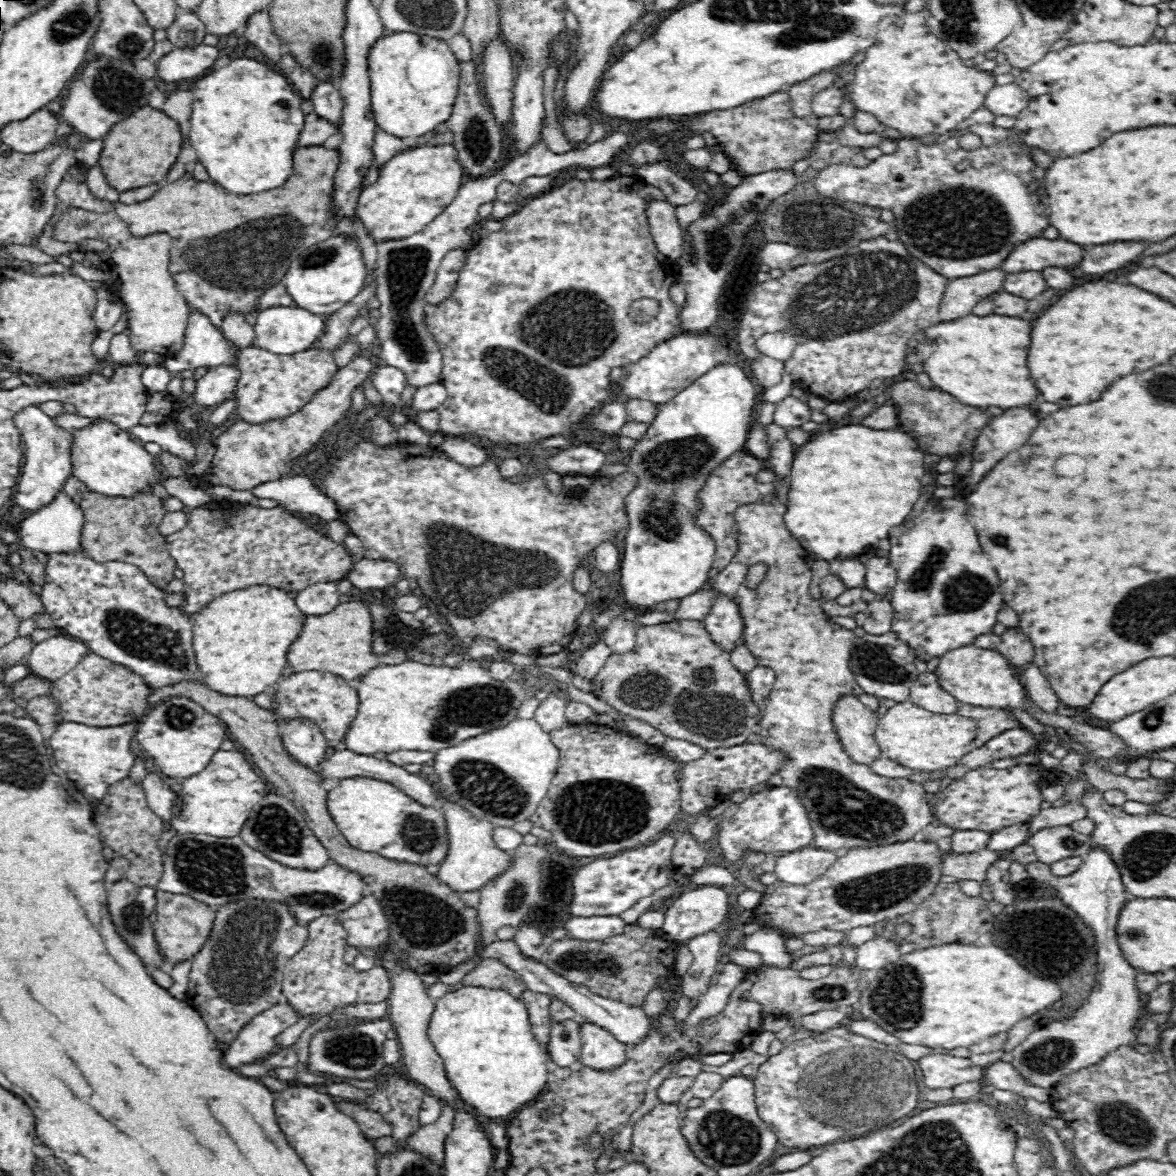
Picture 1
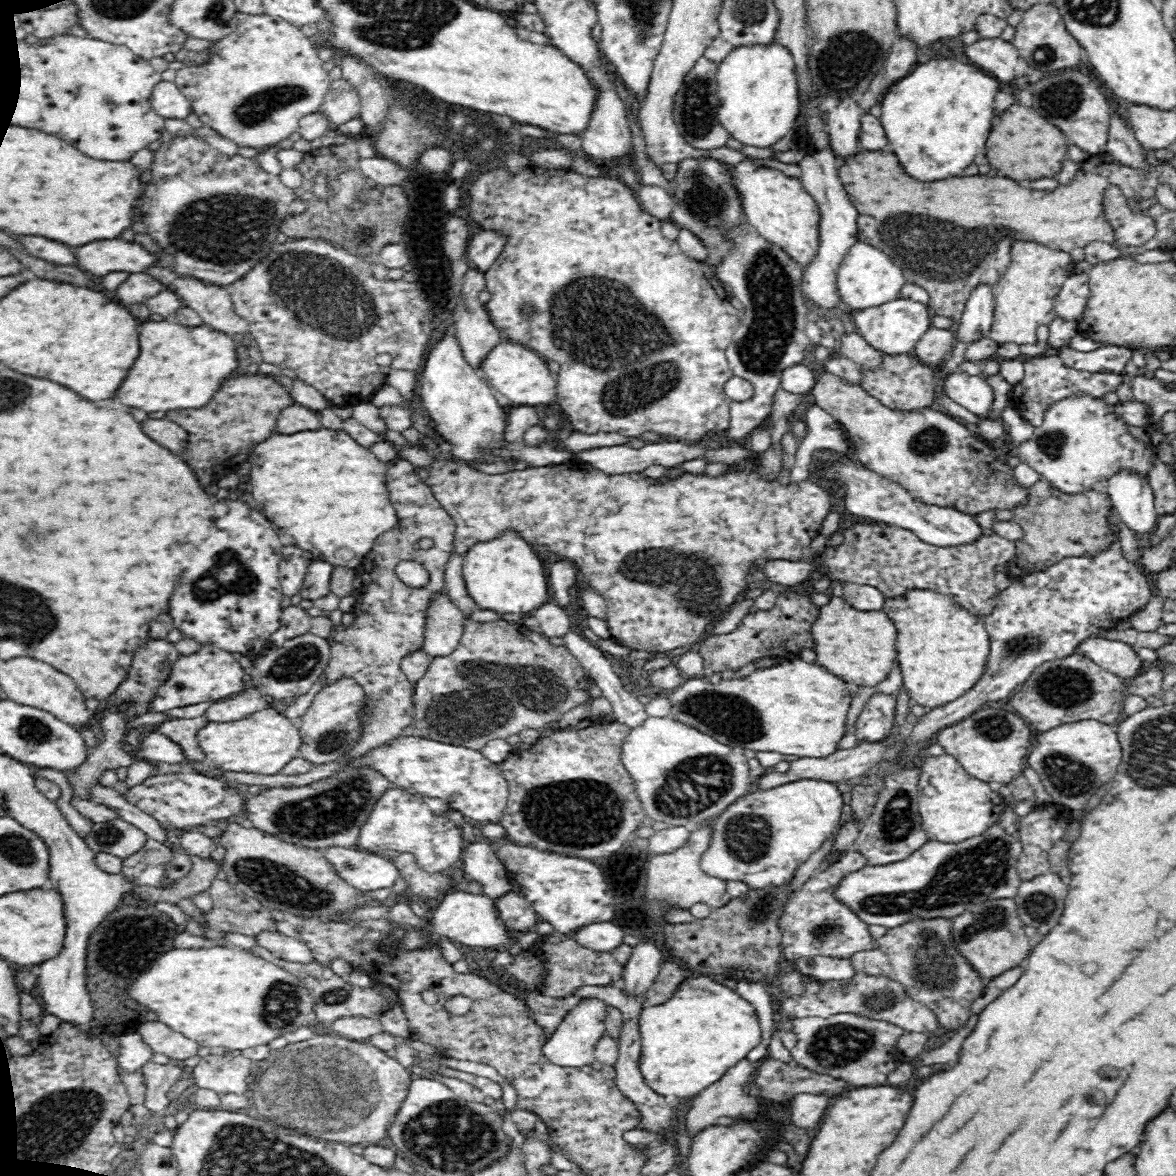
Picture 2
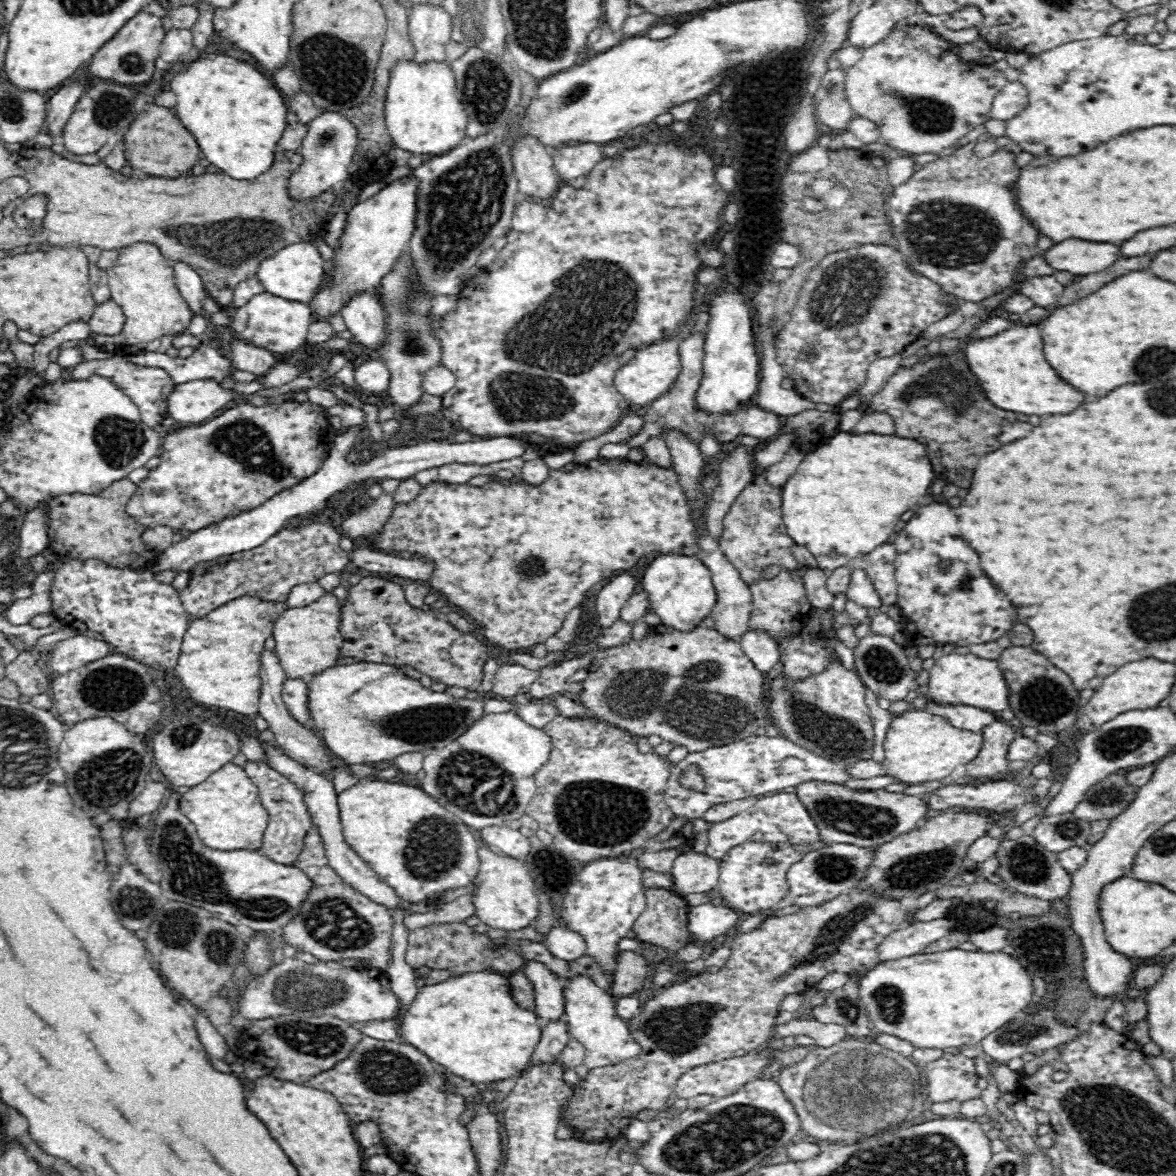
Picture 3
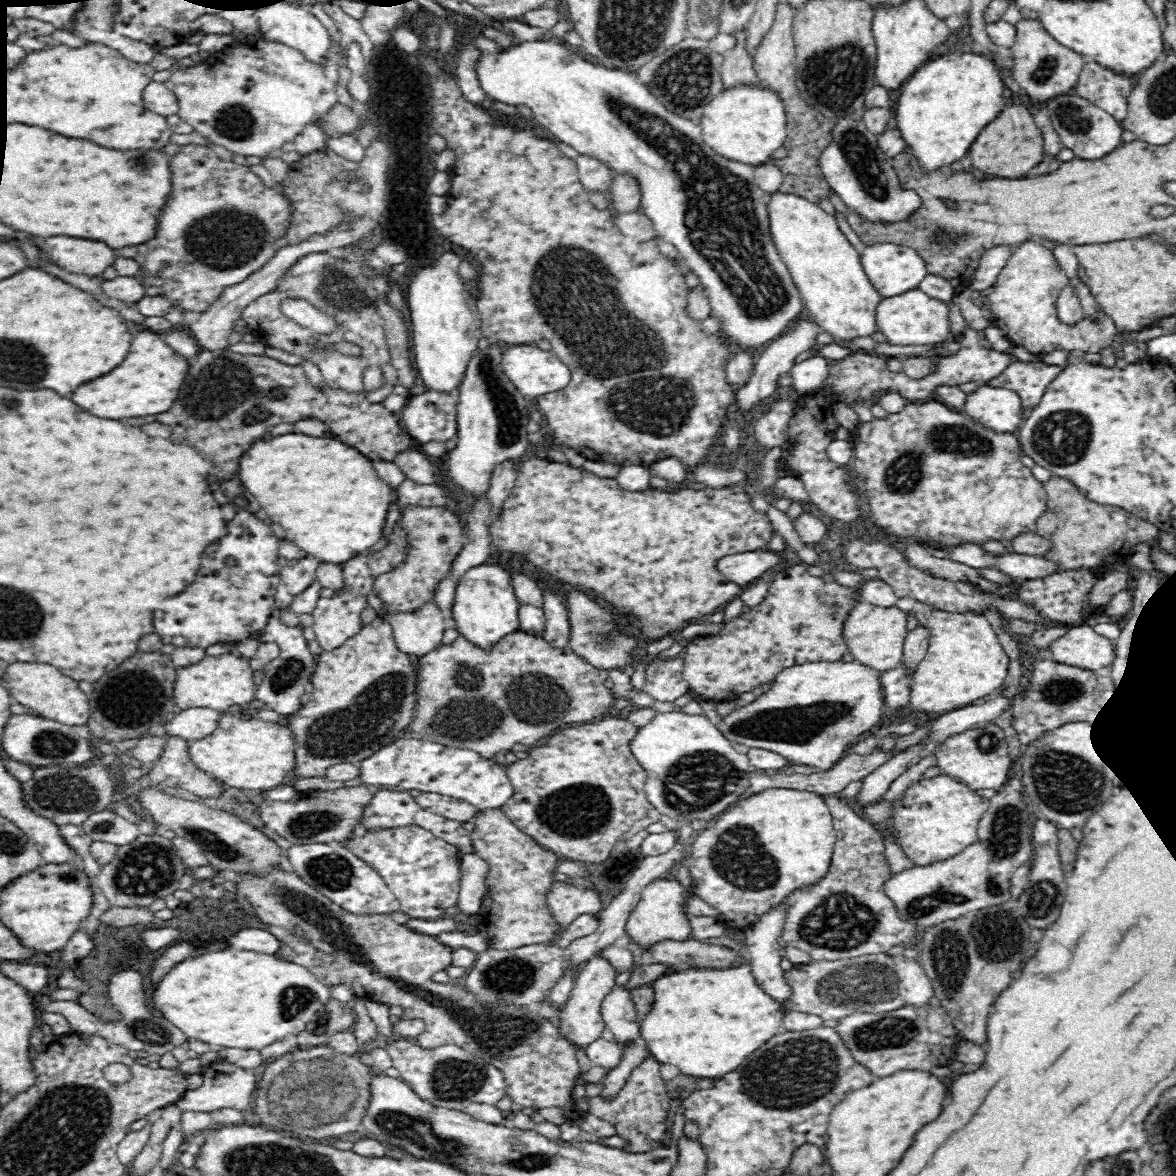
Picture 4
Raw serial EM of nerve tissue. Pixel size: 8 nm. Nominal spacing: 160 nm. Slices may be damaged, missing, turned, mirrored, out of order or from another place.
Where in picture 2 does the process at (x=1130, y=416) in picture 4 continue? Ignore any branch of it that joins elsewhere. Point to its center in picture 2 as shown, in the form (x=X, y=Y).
(x=1080, y=443)

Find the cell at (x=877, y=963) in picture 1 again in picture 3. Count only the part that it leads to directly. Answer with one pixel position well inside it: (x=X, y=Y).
(x=906, y=942)

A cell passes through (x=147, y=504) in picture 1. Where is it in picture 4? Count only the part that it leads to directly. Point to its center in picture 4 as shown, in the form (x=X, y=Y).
(x=1084, y=535)

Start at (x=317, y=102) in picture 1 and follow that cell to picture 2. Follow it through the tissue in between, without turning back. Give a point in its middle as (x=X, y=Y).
(x=844, y=124)

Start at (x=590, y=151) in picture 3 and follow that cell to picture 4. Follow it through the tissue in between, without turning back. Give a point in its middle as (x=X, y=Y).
(x=595, y=177)

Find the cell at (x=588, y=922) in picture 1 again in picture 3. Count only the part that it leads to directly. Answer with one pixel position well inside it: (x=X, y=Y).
(x=564, y=945)

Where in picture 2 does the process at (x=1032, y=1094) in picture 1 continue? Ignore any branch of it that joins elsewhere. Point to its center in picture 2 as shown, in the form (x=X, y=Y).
(x=159, y=1078)

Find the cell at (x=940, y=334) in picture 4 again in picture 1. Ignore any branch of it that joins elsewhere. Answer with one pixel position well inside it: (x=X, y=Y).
(x=285, y=330)

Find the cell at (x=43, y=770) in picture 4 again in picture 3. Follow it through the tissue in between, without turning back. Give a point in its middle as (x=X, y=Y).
(x=1104, y=800)

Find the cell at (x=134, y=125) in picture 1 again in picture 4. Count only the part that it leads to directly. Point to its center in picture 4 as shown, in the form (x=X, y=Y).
(x=1012, y=146)

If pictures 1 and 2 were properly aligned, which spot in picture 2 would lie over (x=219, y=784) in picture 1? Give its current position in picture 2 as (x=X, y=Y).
(x=956, y=784)

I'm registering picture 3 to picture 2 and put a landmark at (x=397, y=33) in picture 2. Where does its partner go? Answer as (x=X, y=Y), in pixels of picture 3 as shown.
(x=778, y=33)

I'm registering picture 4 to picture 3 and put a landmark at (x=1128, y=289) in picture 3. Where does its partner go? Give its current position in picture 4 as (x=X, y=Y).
(x=47, y=289)

